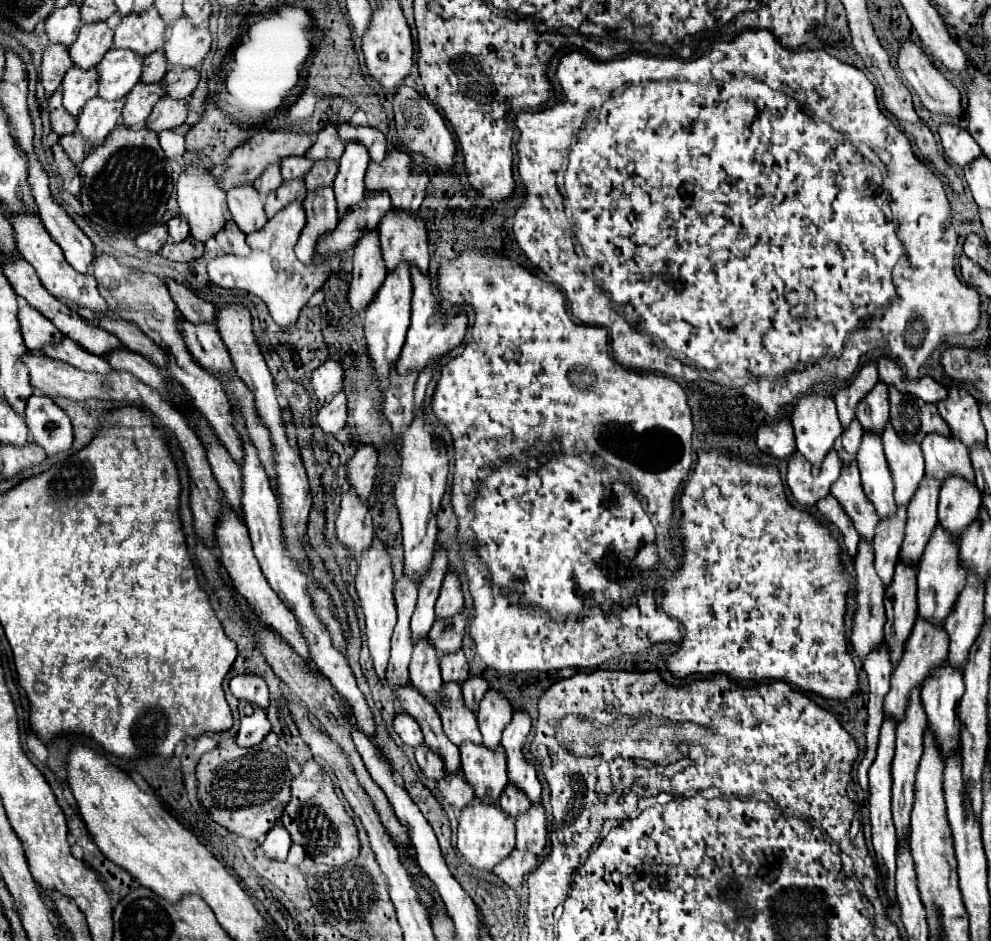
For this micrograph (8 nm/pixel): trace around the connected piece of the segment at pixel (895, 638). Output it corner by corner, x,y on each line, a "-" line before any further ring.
898,560
894,568
894,578
886,588
884,604
886,604
886,626
884,640
890,646
892,664
898,662
904,650
904,642
910,636
910,630
916,622
918,602
916,602
916,574
918,566
910,566

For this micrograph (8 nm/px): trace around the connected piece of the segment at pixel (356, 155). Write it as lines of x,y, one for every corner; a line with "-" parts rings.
352,140
350,144
346,144
346,150
340,158
338,176
334,180
334,194
336,194
340,214
362,200
364,174
366,174
368,160
370,156
362,142

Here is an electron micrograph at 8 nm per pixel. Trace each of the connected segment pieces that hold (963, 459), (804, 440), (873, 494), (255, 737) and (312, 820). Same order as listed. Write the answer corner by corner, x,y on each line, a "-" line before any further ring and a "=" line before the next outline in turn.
928,434
922,440
922,452
926,460
926,474
946,480
950,474
960,474
974,482
974,470
970,462
968,448
954,436
=
808,394
802,396
792,412
792,426
794,426
794,436
796,436
796,448
798,452
814,466
814,474
818,474
818,466
822,458
828,454
828,450
834,446
834,440
842,434
842,424
836,414
836,404
832,396
822,396
822,394
=
864,432
858,454
856,454
862,486
870,502
876,506
880,518
892,516
896,510
894,502
894,482
884,456
882,438
876,432
=
246,700
240,702
238,710
240,710
242,718
240,718
240,730
236,734
236,744
242,748
260,744
264,740
264,736
270,732
270,720
268,720
266,712
260,706
250,704
=
308,760
302,766
302,774
292,780
292,800
282,812
280,822
290,832
292,842
304,846
316,864
342,866
360,856
360,840
354,820
348,816
342,800
338,798
328,772
314,760

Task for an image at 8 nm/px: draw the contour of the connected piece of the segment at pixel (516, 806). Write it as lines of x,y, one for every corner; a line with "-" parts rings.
508,784
506,792
504,792
502,798
500,798
500,806
506,808
506,810
510,810
512,818
514,818
514,816
518,816
522,810
526,810
526,806
530,806
530,802
528,802
528,796
526,796
520,788

